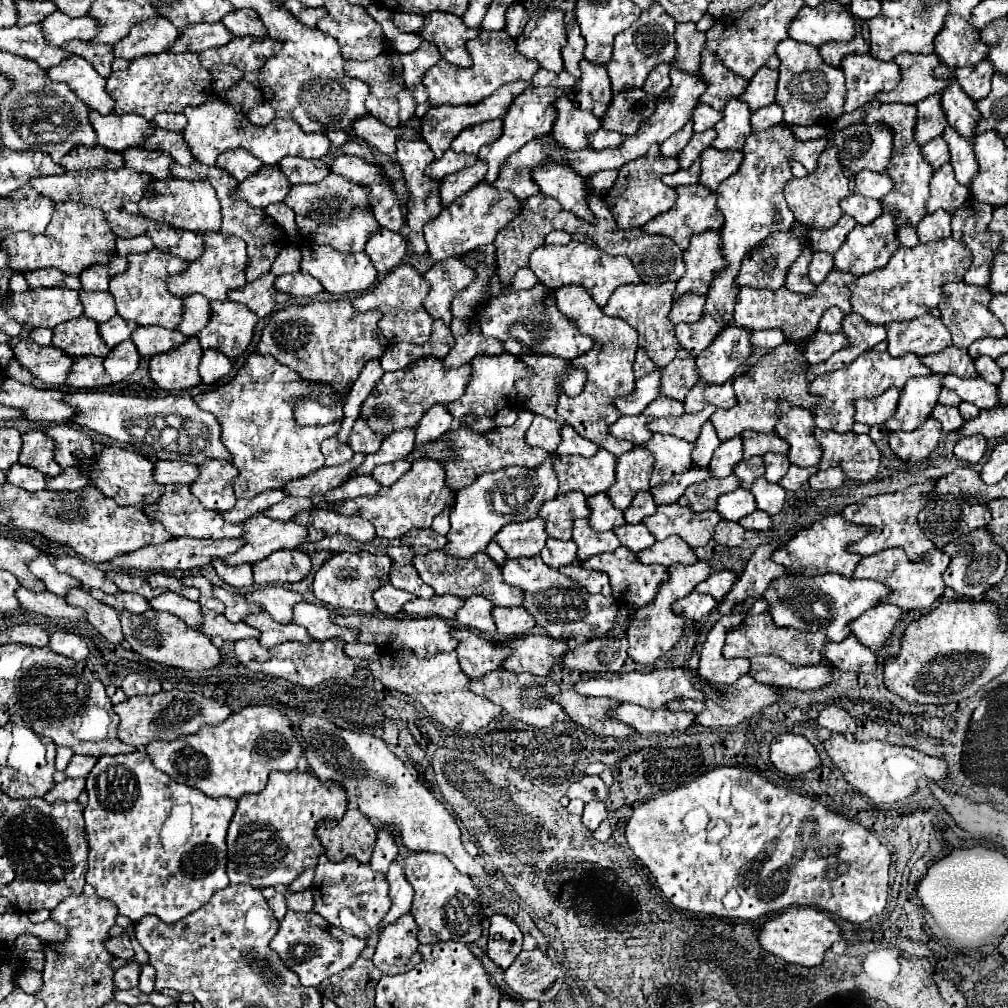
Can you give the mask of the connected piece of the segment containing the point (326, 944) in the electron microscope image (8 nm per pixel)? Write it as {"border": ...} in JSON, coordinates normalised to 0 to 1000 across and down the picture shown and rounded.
{"border":[[[286,903],[278,915],[276,927],[270,931],[268,940],[280,950],[280,954],[296,966],[300,978],[315,980],[319,972],[349,958],[363,938],[363,931],[353,931],[331,921],[313,905],[290,905]]]}

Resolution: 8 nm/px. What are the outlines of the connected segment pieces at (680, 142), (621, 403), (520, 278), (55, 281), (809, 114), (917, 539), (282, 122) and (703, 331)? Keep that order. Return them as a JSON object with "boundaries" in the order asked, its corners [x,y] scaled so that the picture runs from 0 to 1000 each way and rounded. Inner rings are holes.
{"boundaries":[[[[683,121],[679,127],[675,127],[675,131],[669,131],[663,139],[659,139],[659,143],[655,143],[655,151],[657,155],[673,155],[675,149],[683,143],[683,139],[687,137],[688,129],[687,129],[687,121]]],[[[655,367],[631,377],[631,385],[623,395],[613,395],[611,405],[615,411],[635,411],[647,397],[655,393]]],[[[516,266],[512,270],[512,276],[508,278],[508,288],[522,288],[522,286],[528,286],[532,282],[532,272],[526,268],[526,266]]],[[[44,266],[44,268],[34,268],[28,270],[26,280],[30,282],[30,286],[71,286],[71,288],[79,288],[79,276],[71,274],[71,272],[63,272],[60,268],[54,266]]],[[[786,38],[774,42],[772,46],[772,58],[774,58],[774,77],[772,77],[772,93],[770,101],[778,107],[778,121],[790,123],[790,125],[806,125],[806,123],[825,123],[833,113],[837,113],[837,97],[839,97],[839,85],[837,85],[837,73],[833,67],[827,67],[819,63],[813,58],[812,48],[806,48],[804,44],[794,44]]],[[[917,478],[917,480],[905,480],[905,482],[901,482],[889,490],[857,494],[849,500],[839,502],[833,508],[833,512],[837,512],[845,520],[853,520],[853,522],[861,524],[861,530],[855,536],[841,542],[841,548],[847,548],[853,552],[863,552],[863,550],[869,550],[869,548],[879,546],[879,544],[895,544],[905,558],[917,556],[917,550],[921,546],[925,546],[927,540],[915,530],[909,512],[919,502],[925,488],[927,488],[927,478]]],[[[208,95],[198,107],[187,107],[183,111],[187,117],[187,125],[181,135],[187,141],[190,153],[196,161],[210,165],[216,153],[232,147],[244,147],[262,163],[274,163],[282,155],[300,155],[300,157],[321,157],[327,151],[327,139],[321,133],[304,133],[286,111],[274,111],[274,117],[264,125],[252,125],[242,111],[234,111],[230,105],[222,103],[222,99]]],[[[696,313],[690,321],[673,321],[671,335],[677,345],[681,345],[687,353],[692,353],[698,345],[706,341],[706,337],[714,331],[714,317],[708,313]]]]}

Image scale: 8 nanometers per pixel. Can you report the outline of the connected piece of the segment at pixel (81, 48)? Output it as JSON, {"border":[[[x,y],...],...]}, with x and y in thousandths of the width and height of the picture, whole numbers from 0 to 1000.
{"border":[[[71,40],[71,42],[63,44],[62,48],[67,50],[69,54],[75,54],[75,56],[81,56],[83,60],[87,60],[99,75],[103,75],[103,77],[109,75],[109,71],[111,71],[109,65],[111,65],[111,60],[115,58],[115,56],[111,56],[111,46]]]}

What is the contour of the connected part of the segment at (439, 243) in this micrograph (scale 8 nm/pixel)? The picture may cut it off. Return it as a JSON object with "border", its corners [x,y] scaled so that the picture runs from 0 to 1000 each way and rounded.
{"border":[[[472,183],[472,187],[464,188],[452,200],[442,204],[437,214],[427,218],[421,224],[421,236],[425,242],[425,252],[431,260],[442,258],[442,256],[458,256],[462,250],[488,242],[492,232],[504,224],[512,214],[516,214],[518,208],[518,198],[512,198],[508,190],[496,190],[488,187],[488,183]]]}

